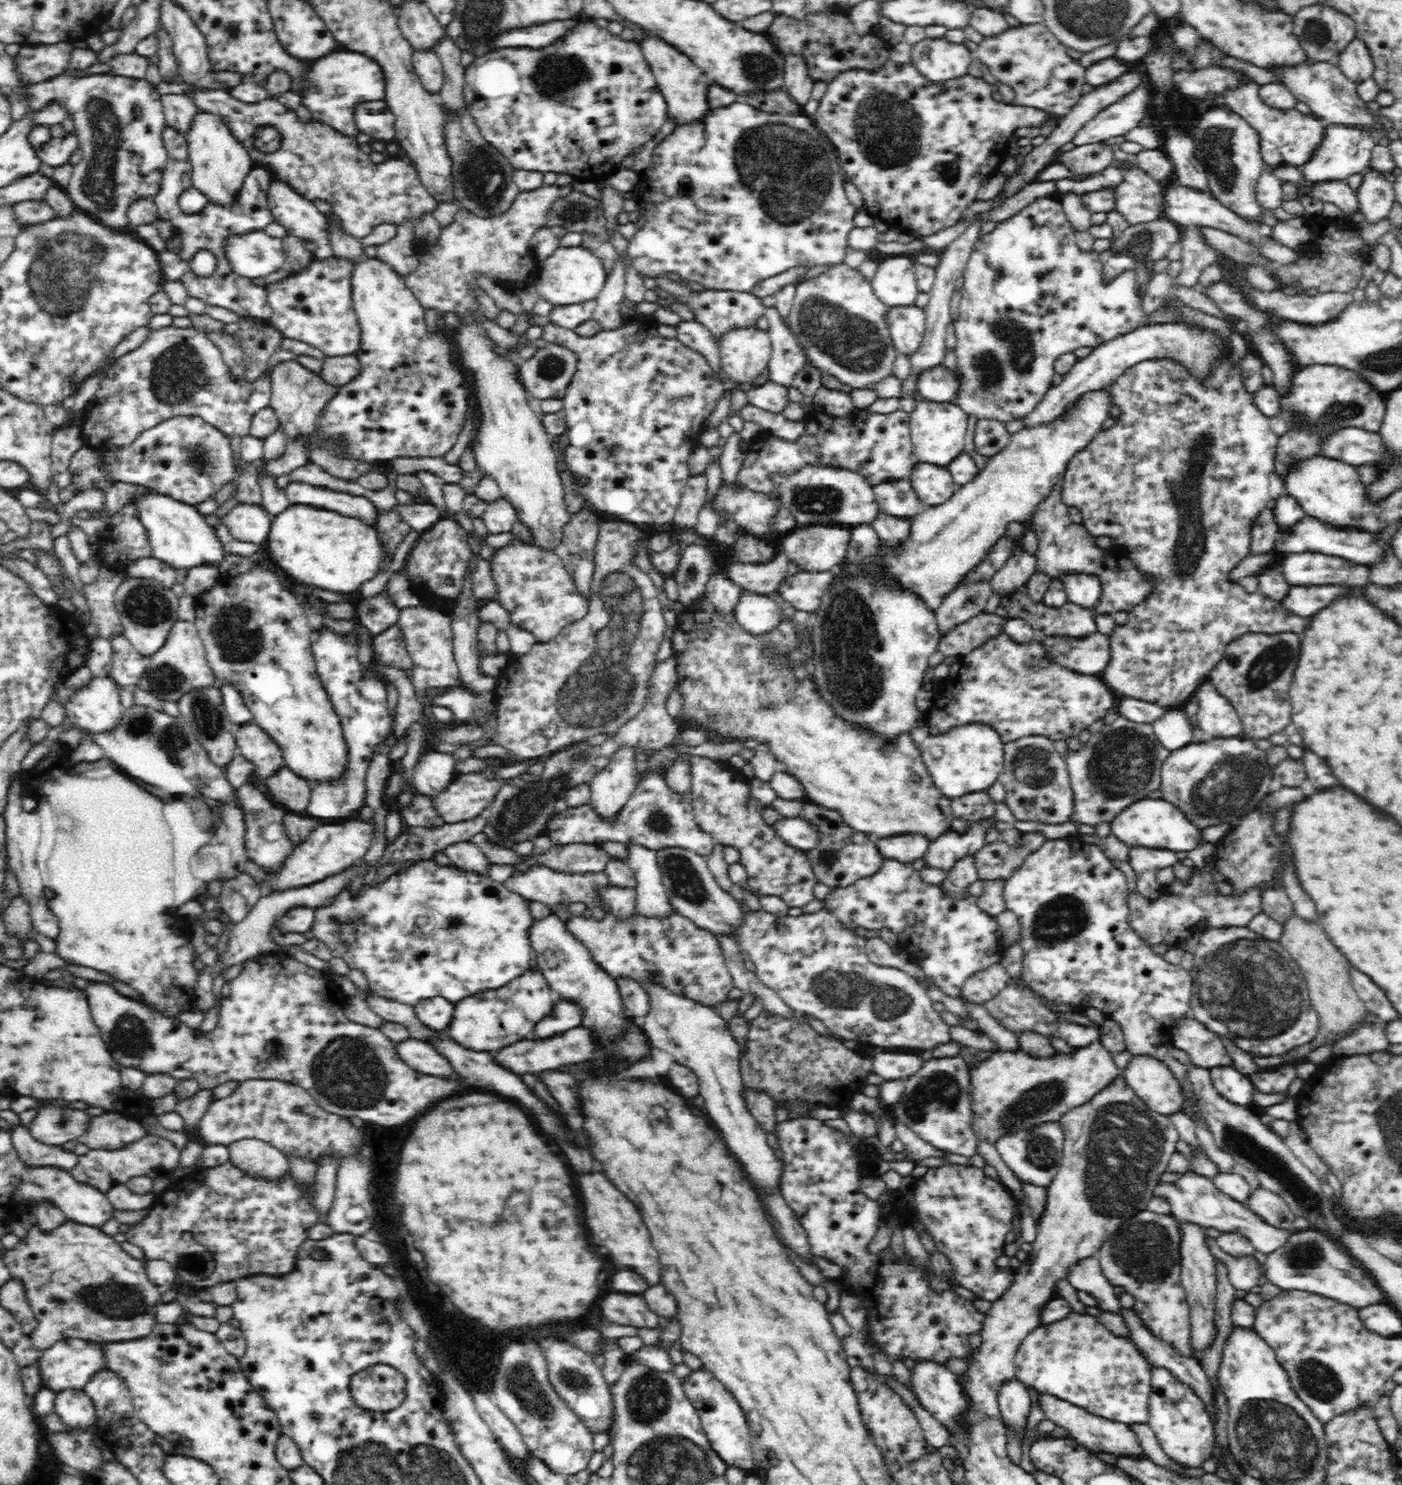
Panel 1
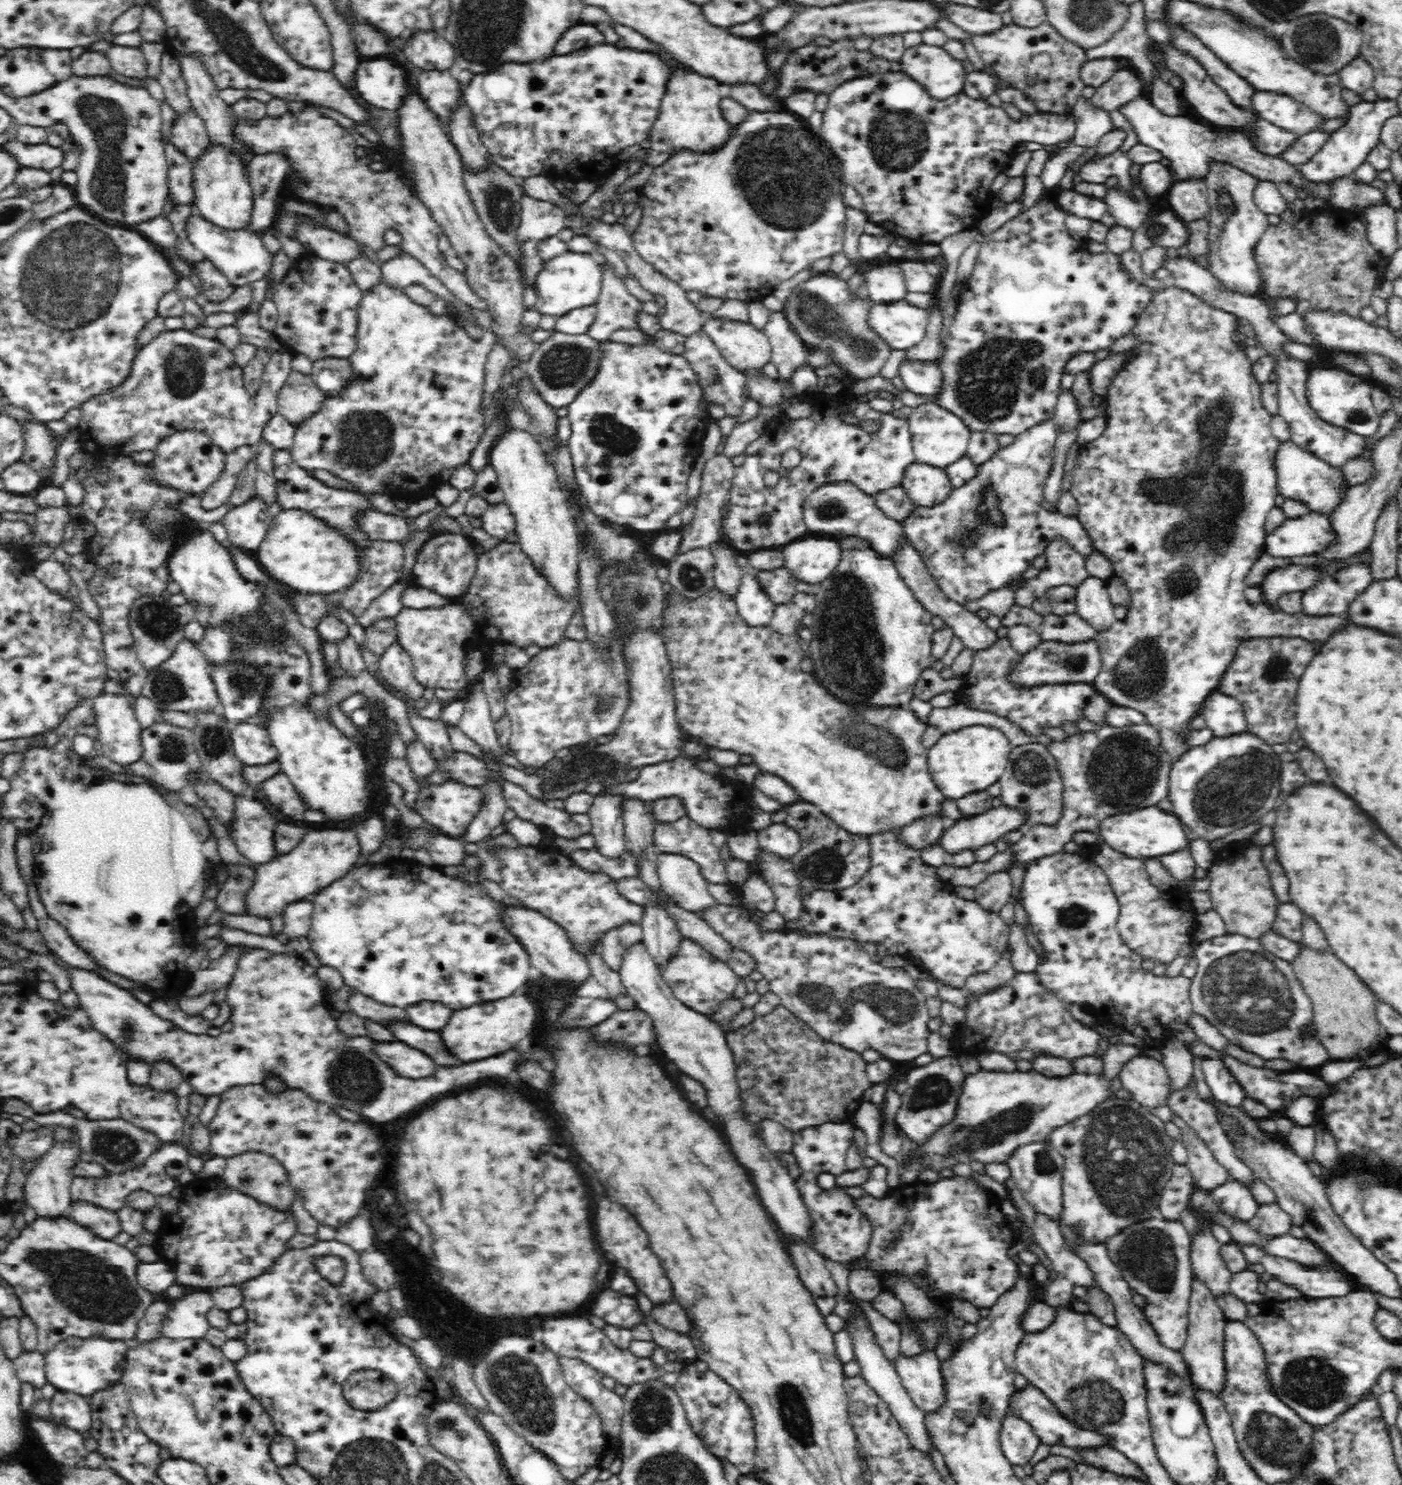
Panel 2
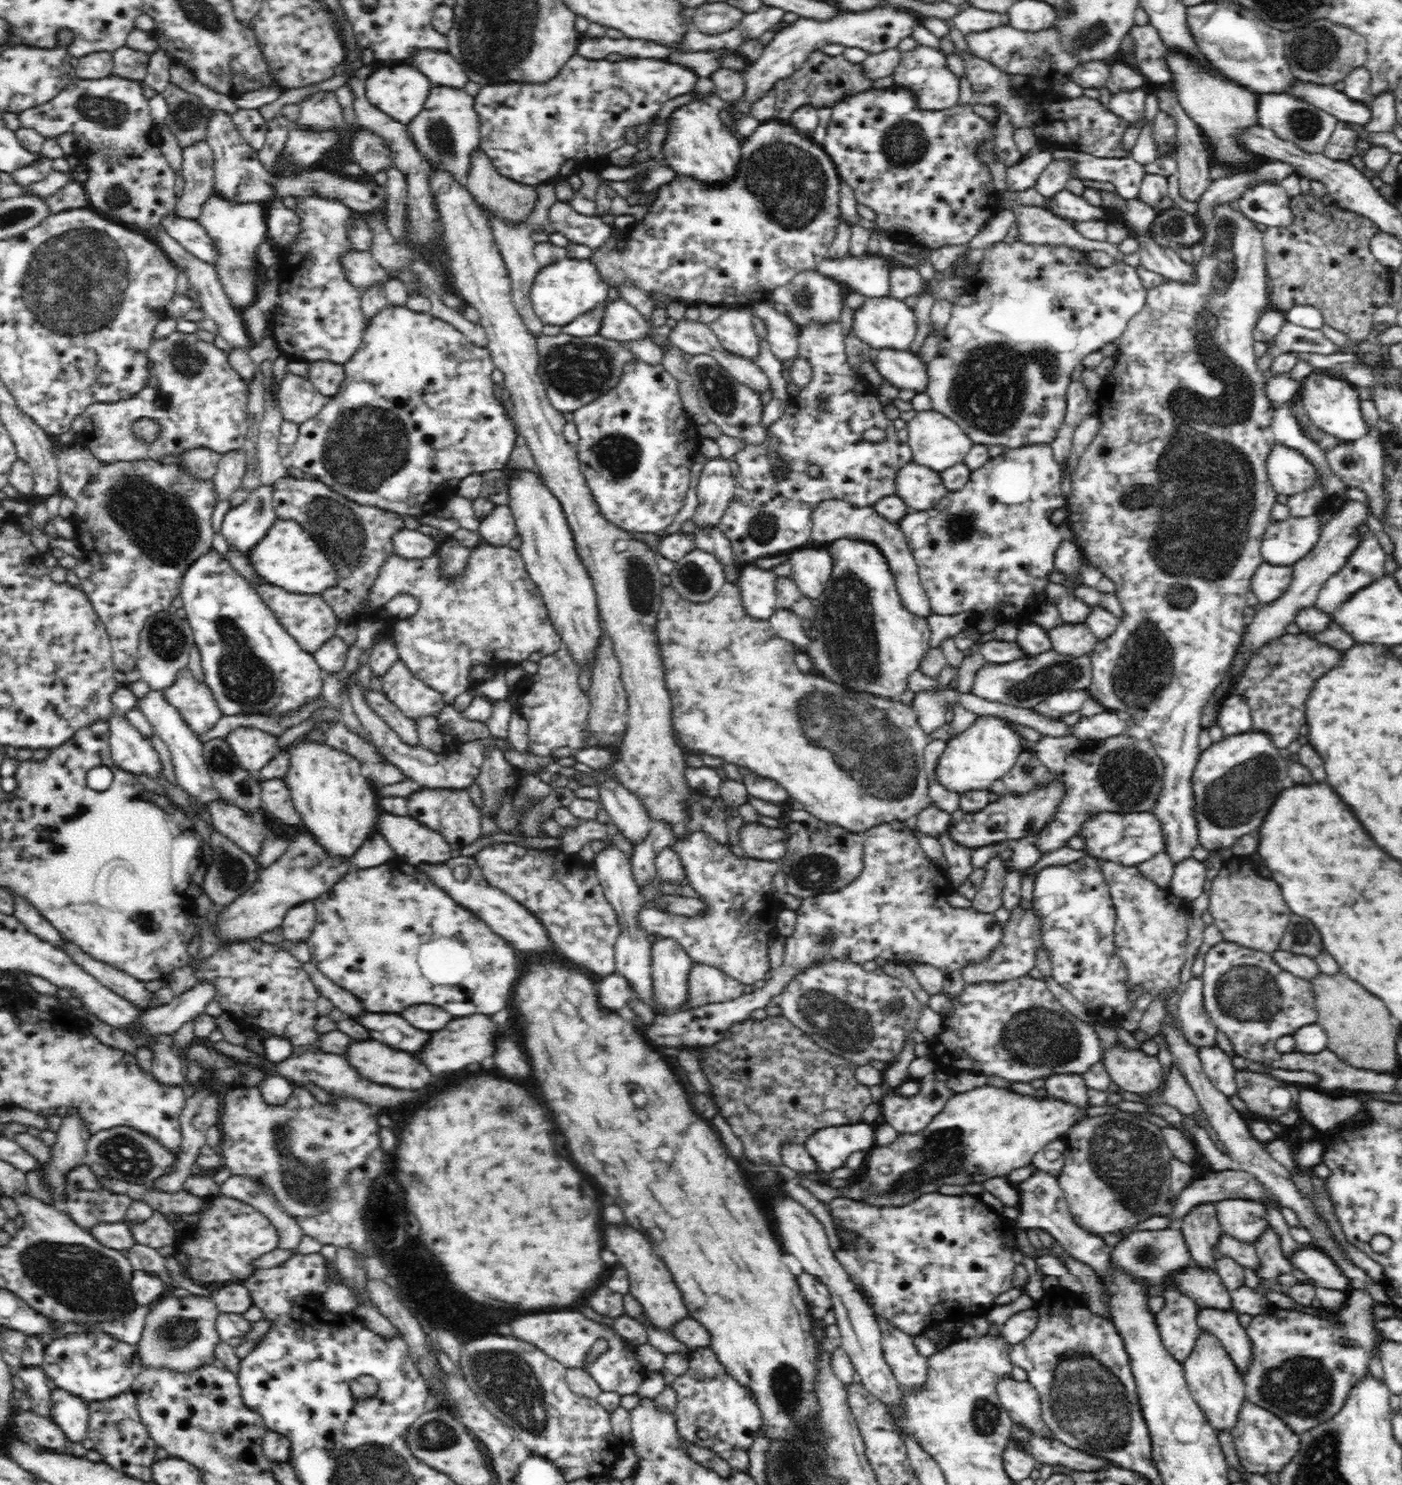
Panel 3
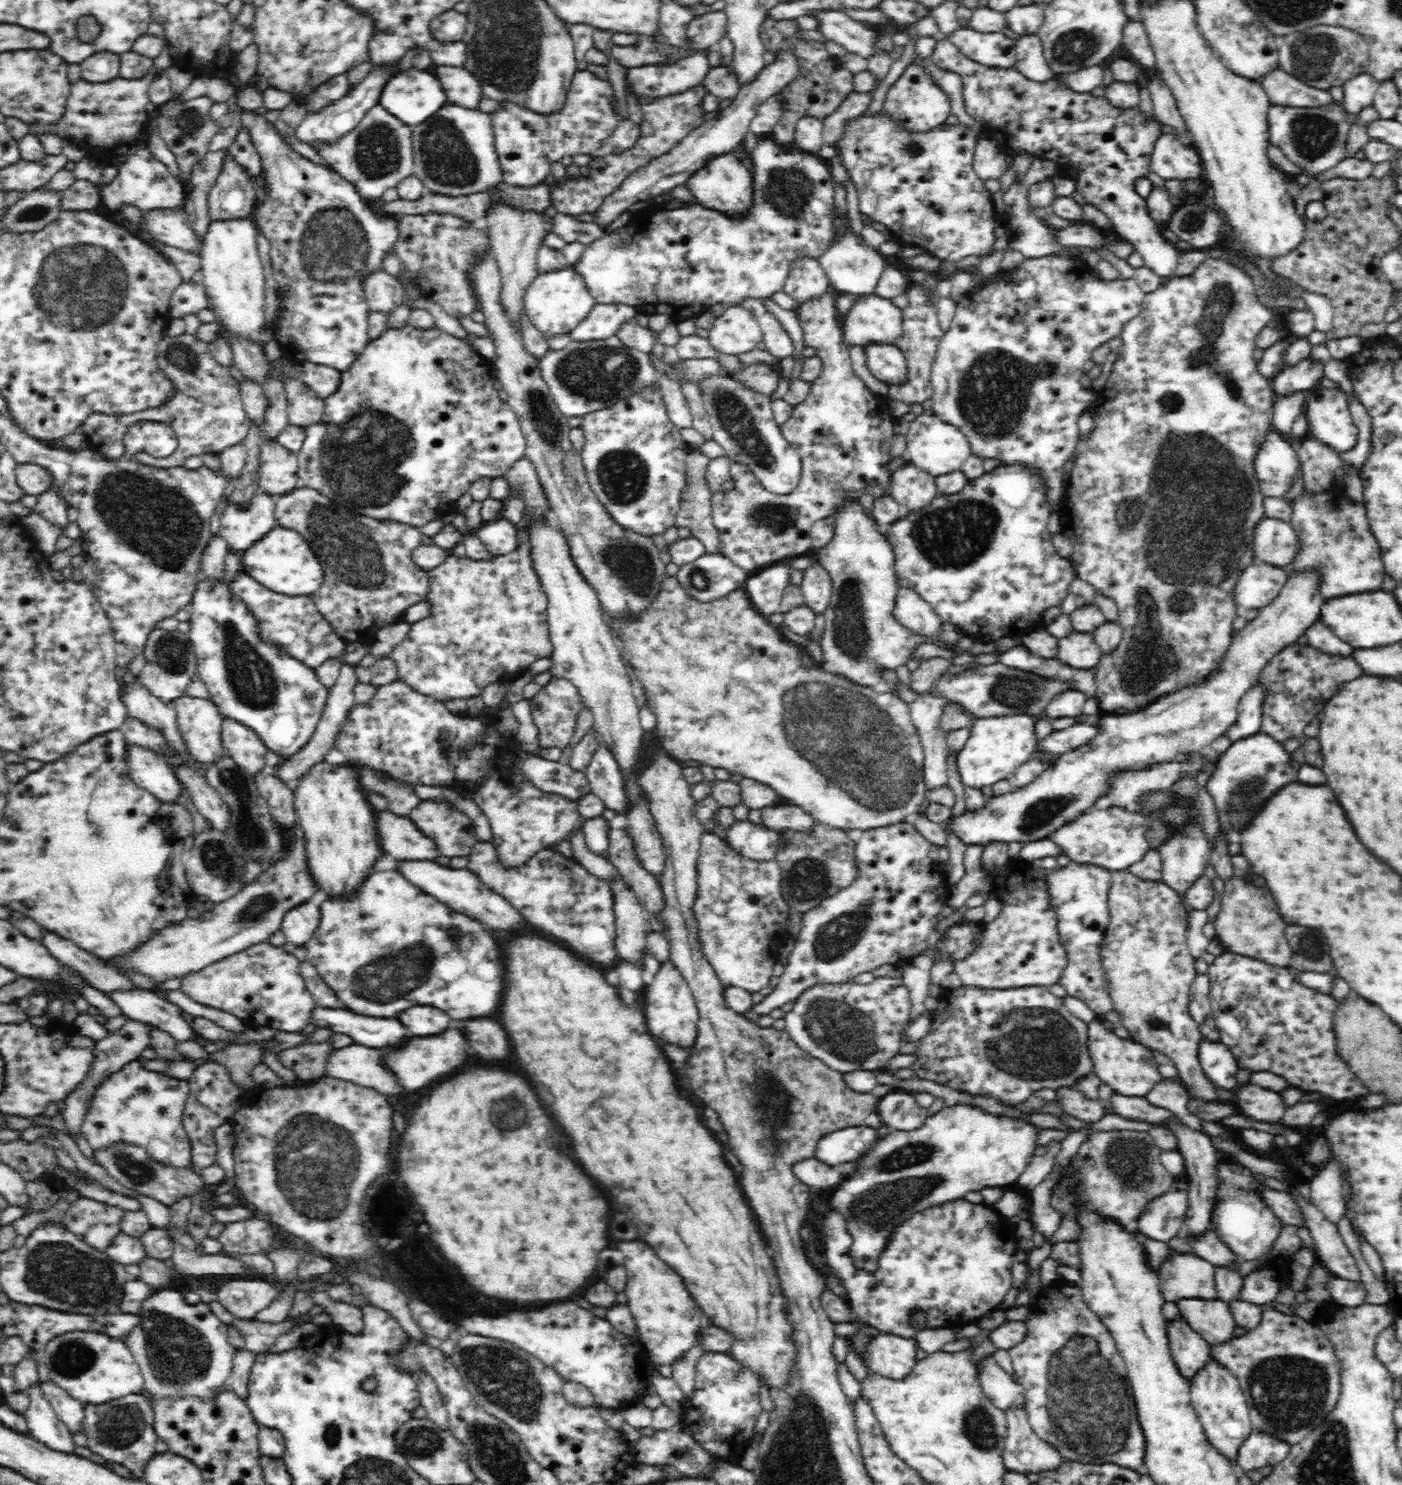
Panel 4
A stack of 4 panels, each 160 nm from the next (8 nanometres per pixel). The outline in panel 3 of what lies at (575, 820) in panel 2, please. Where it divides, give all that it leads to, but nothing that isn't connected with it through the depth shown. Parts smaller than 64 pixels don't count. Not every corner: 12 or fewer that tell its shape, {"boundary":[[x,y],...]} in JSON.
{"boundary":[[595,818],[562,827],[561,850],[576,854],[594,840],[616,843],[629,858],[634,846],[615,825]]}

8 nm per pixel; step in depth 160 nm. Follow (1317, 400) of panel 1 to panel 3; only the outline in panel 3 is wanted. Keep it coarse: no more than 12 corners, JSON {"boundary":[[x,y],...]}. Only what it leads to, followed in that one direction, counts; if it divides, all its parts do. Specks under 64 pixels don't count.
{"boundary":[[1314,370],[1300,395],[1308,417],[1346,442],[1370,423],[1353,381]]}

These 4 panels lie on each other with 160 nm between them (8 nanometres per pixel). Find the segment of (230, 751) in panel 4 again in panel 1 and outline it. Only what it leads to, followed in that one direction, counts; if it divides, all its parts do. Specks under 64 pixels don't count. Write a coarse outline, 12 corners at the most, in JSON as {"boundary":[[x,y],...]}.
{"boundary":[[254,720],[236,727],[237,753],[268,778],[282,749]]}

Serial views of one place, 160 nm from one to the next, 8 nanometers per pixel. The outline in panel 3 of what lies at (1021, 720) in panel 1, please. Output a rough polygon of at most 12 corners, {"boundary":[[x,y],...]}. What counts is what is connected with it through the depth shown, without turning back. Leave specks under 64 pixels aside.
{"boundary":[[1089,689],[1056,691],[1030,709],[1061,719],[1078,712]]}

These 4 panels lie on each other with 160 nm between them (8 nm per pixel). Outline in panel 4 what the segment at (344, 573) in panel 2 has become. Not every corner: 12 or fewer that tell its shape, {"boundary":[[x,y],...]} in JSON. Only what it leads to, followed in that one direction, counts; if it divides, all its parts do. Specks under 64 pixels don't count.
{"boundary":[[277,526],[239,553],[243,572],[304,597],[325,582],[302,534]]}

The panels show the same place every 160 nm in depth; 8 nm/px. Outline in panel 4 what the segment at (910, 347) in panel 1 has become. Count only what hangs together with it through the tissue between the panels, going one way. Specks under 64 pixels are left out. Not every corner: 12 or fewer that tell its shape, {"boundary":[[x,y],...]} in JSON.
{"boundary":[[877,294],[860,296],[843,320],[844,340],[892,344],[903,310]]}

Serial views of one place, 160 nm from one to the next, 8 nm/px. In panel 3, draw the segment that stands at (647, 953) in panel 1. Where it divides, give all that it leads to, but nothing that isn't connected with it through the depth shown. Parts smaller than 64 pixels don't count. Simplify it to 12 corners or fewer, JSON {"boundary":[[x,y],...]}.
{"boundary":[[710,963],[687,970],[682,1011],[734,1000],[744,984]]}

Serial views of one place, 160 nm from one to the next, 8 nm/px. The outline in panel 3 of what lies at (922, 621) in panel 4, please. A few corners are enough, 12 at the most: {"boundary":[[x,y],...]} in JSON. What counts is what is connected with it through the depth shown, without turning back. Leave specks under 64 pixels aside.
{"boundary":[[838,497],[811,512],[816,546],[865,541],[886,558],[914,614],[932,614],[899,524]]}

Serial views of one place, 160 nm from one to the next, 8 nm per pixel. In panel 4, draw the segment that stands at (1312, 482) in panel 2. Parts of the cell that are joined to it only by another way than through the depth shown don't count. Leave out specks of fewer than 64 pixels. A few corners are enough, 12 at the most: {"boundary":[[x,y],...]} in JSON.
{"boundary":[[1276,430],[1254,458],[1267,497],[1283,497],[1300,474],[1300,456]]}

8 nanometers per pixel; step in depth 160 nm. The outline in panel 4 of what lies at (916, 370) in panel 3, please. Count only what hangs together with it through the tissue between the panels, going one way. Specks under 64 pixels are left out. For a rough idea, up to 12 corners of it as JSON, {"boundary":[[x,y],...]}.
{"boundary":[[868,345],[872,374],[892,385],[908,380],[898,345]]}

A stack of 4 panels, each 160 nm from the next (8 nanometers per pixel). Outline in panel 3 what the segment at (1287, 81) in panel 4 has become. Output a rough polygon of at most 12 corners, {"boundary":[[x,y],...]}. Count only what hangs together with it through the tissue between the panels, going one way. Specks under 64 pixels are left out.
{"boundary":[[1301,82],[1288,93],[1347,124],[1372,116],[1329,85]]}

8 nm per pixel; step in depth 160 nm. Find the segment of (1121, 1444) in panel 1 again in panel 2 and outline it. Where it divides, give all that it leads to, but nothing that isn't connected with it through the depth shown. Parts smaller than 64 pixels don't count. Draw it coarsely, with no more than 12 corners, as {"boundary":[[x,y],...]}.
{"boundary":[[1029,1383],[1009,1410],[1034,1427],[1041,1442],[1108,1447],[1112,1435],[1066,1417]]}

